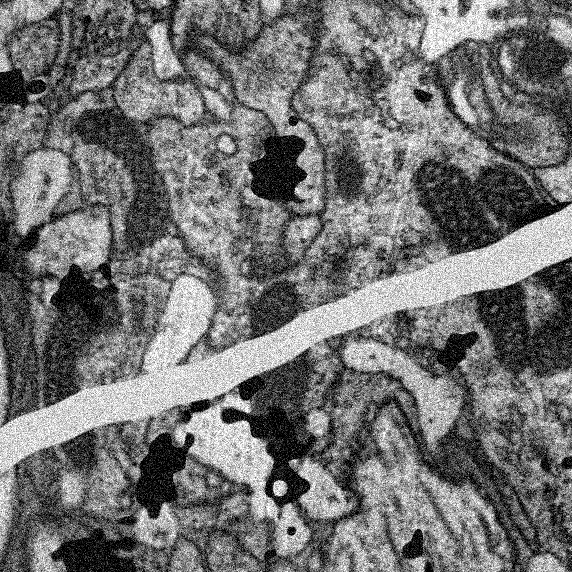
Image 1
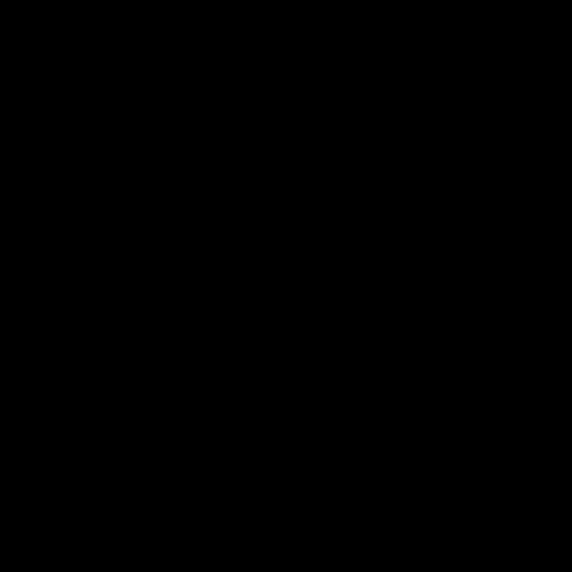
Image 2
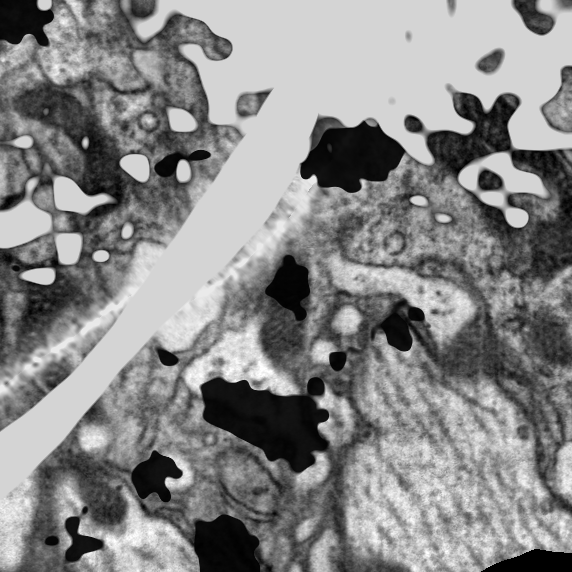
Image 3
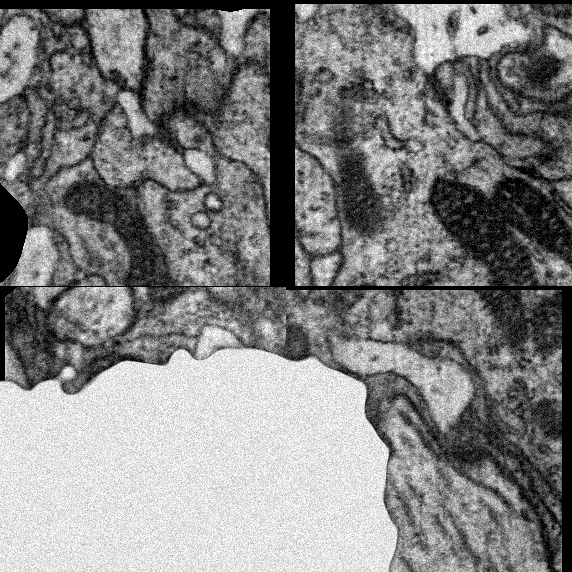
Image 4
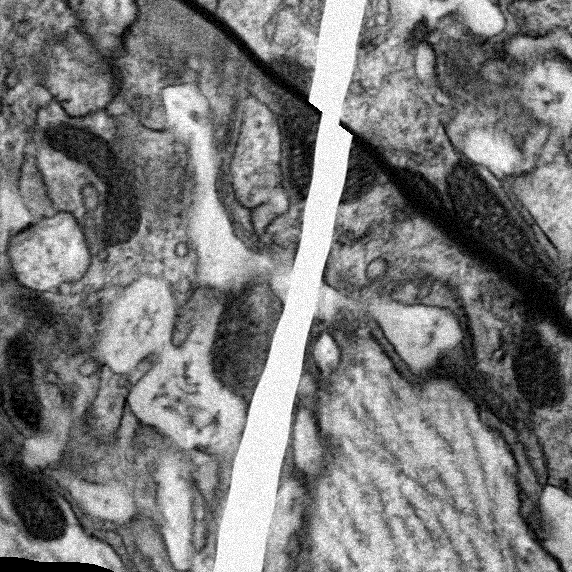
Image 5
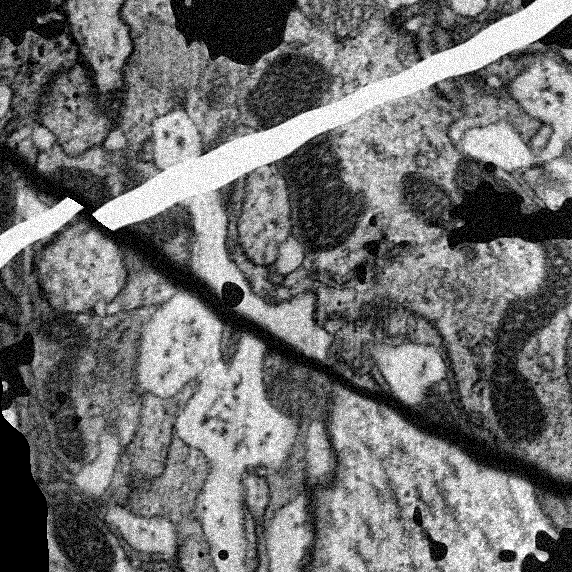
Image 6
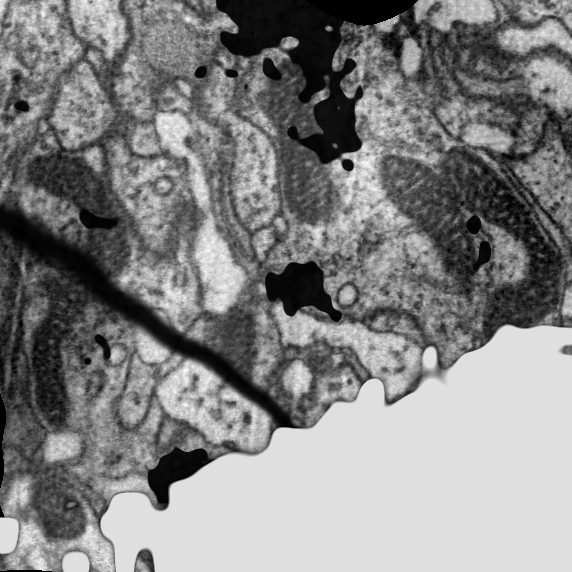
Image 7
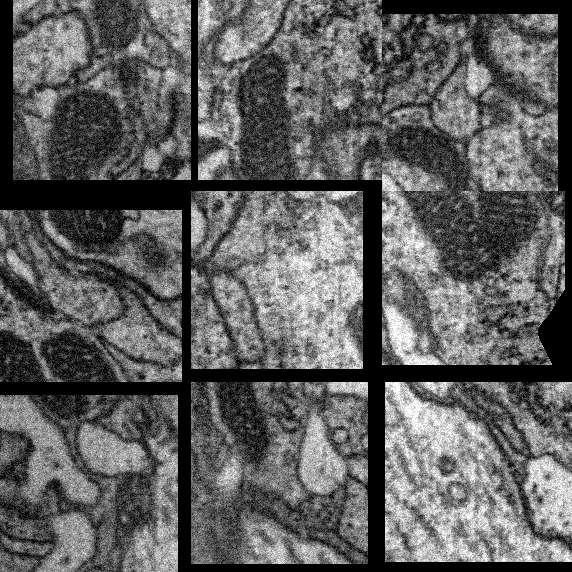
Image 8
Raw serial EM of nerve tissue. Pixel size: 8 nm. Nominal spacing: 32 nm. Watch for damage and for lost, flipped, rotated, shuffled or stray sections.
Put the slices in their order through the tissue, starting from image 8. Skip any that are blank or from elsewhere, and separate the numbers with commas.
8, 1, 4, 3, 7, 5, 6

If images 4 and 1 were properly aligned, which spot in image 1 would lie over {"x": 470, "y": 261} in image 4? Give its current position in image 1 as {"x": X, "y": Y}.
{"x": 446, "y": 240}

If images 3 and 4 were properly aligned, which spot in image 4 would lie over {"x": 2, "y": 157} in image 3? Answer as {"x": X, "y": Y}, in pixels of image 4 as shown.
{"x": 48, "y": 251}

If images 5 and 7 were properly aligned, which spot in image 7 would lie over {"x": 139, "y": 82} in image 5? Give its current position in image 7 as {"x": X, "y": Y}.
{"x": 133, "y": 109}

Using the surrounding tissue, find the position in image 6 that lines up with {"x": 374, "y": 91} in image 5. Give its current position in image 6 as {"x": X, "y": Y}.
{"x": 356, "y": 82}

